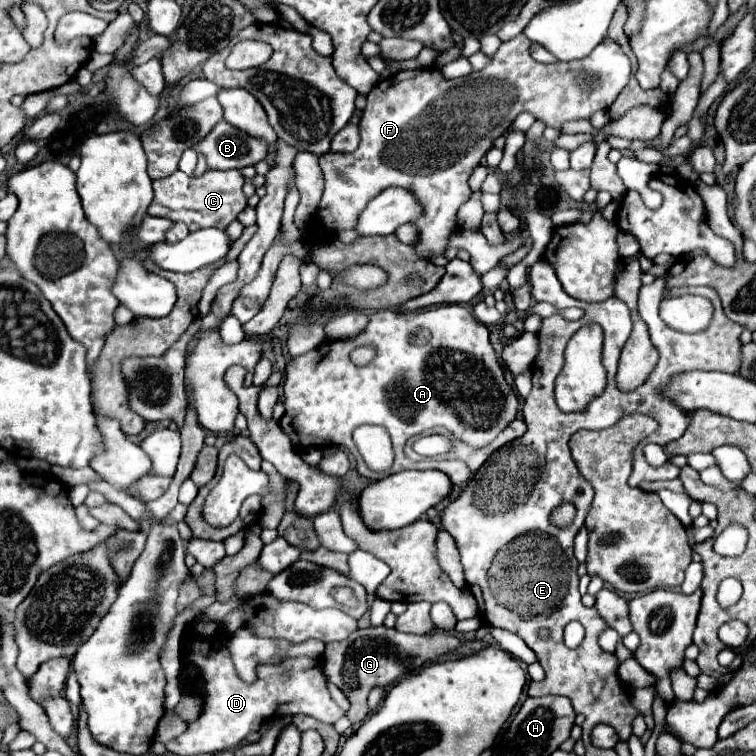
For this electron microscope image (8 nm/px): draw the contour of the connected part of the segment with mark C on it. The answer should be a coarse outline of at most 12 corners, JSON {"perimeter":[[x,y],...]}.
{"perimeter":[[236,169],[152,181],[148,215],[226,229],[246,207]]}

